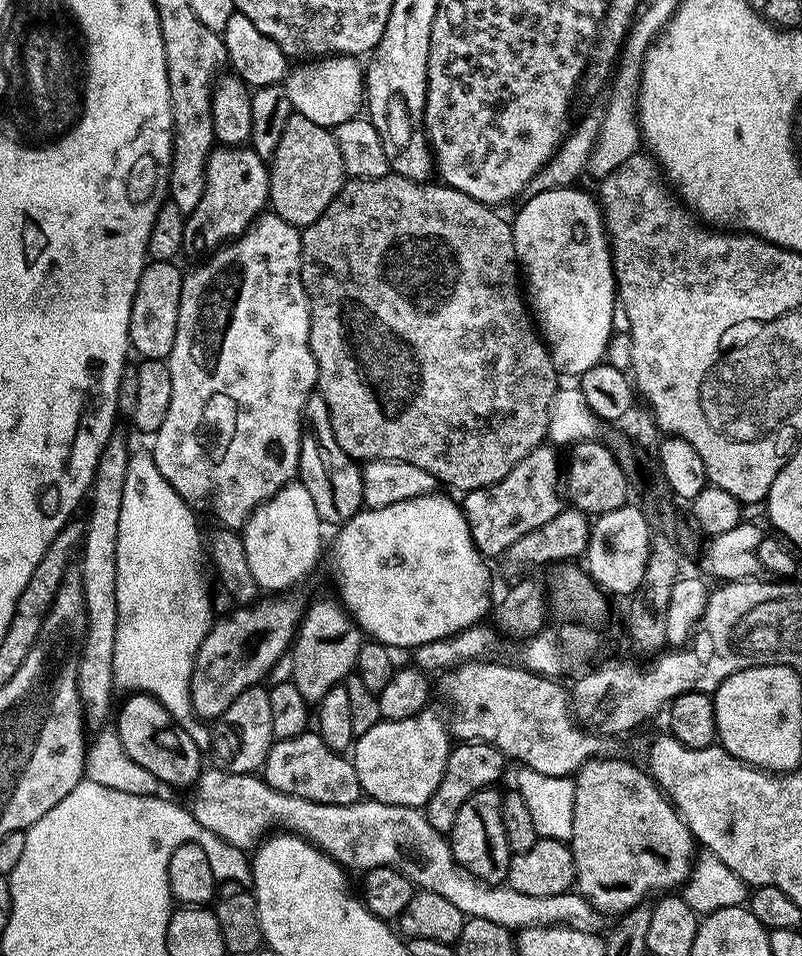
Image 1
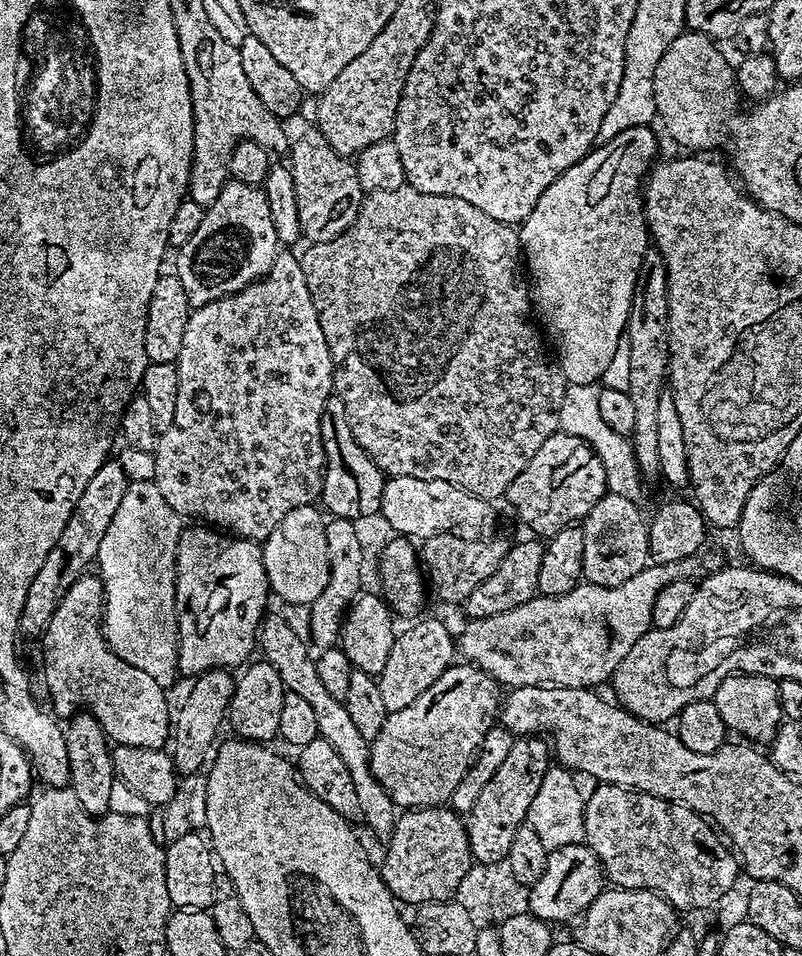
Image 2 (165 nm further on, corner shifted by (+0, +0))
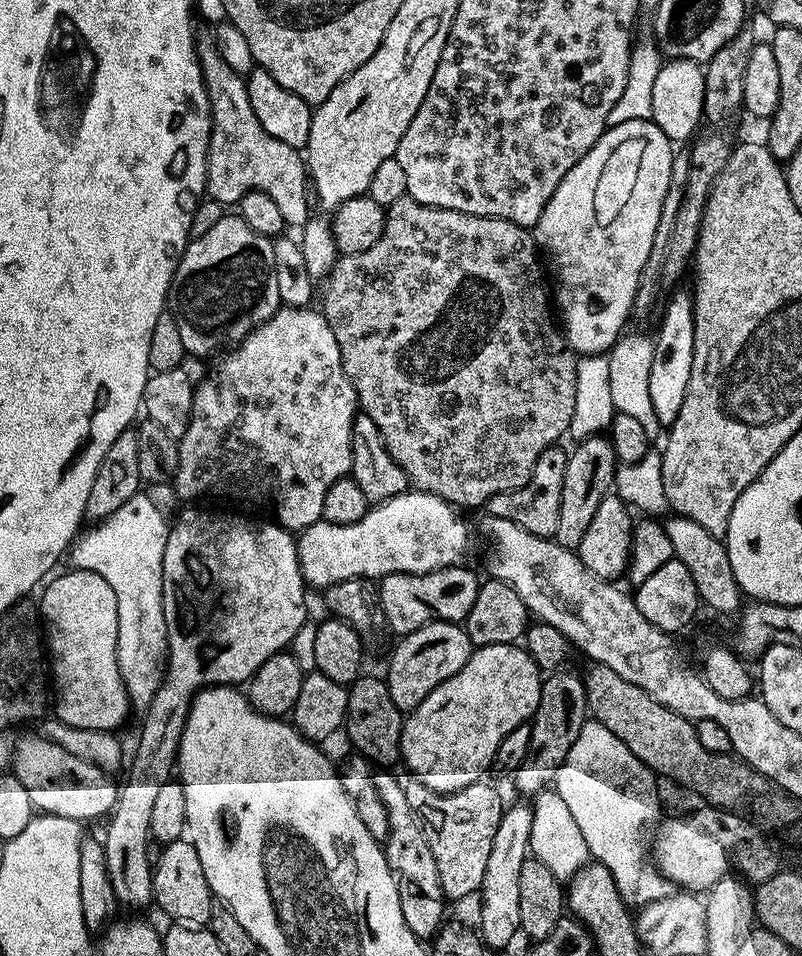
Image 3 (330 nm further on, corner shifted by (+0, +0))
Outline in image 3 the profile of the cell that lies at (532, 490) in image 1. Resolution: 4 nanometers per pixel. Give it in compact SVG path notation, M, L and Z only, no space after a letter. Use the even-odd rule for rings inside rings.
M468 566L439 568L433 572L395 572L379 581L380 601L389 629L397 637L410 634L432 620L463 622L478 598L482 583Z

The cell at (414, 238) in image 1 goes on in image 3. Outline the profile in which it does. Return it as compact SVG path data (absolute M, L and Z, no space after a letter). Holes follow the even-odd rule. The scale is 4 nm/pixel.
M406 195L398 202L387 205L382 238L378 238L378 242L374 242L374 246L370 246L370 250L362 250L358 254L350 254L349 256L341 255L337 259L335 266L332 267L332 272L327 276L326 283L323 285L325 288L322 311L326 322L330 322L330 330L334 330L334 339L337 340L338 350L342 354L342 366L346 370L346 374L356 391L356 403L359 411L366 413L370 418L374 418L374 426L378 426L380 437L384 443L384 449L390 454L390 458L394 458L394 462L398 462L398 466L402 466L409 485L415 491L429 492L435 496L440 496L460 510L465 510L464 508L483 509L490 498L494 498L498 494L513 492L522 486L526 486L526 482L530 482L530 478L534 474L534 466L538 462L540 455L547 448L561 443L560 439L566 436L568 432L570 418L574 418L574 382L576 381L576 361L578 356L577 353L568 347L568 341L565 340L561 325L554 315L554 308L550 303L550 288L549 285L548 288L544 285L544 272L540 269L539 258L541 260L533 233L529 229L523 228L520 224L515 224L509 220L495 220L493 216L471 216L470 214L462 214L458 210L435 208Z

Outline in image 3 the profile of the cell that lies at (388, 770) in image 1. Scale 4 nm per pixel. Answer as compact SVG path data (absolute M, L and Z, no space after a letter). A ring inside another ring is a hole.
M519 643L477 647L466 666L458 670L458 674L446 678L446 682L430 690L430 694L426 694L421 704L405 715L400 739L403 767L408 767L415 779L421 780L427 788L435 792L457 792L477 783L483 777L480 775L496 764L502 738L506 738L506 734L510 734L514 726L527 724L536 715L541 683L541 668Z

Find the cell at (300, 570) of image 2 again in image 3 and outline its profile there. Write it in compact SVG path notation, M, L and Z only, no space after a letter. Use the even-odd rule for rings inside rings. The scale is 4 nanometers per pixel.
M409 490L403 492L401 496L395 496L394 498L384 501L383 504L369 507L368 513L358 522L354 522L353 524L335 524L334 522L322 518L318 522L314 522L310 527L305 528L303 532L299 533L296 542L298 562L300 563L302 574L304 575L305 585L307 585L309 589L317 588L317 590L323 590L331 586L331 584L337 584L343 580L383 578L390 574L394 574L395 572L433 572L439 568L455 568L463 565L465 563L464 555L468 552L468 524L459 515L463 516L455 507L453 507L453 505L449 504L448 501L444 500L442 497L435 496L429 492Z

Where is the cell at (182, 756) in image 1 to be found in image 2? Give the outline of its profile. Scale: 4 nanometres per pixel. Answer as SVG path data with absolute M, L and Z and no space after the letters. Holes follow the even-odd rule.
M85 574L66 590L66 598L58 602L54 618L42 633L44 640L44 684L48 687L48 696L52 699L51 711L57 717L68 718L73 715L72 704L80 704L91 712L92 717L100 724L104 733L113 745L126 748L159 748L163 749L170 740L170 712L166 690L148 674L142 674L130 662L122 662L108 649L102 631L102 609L104 607L104 584L99 575Z

